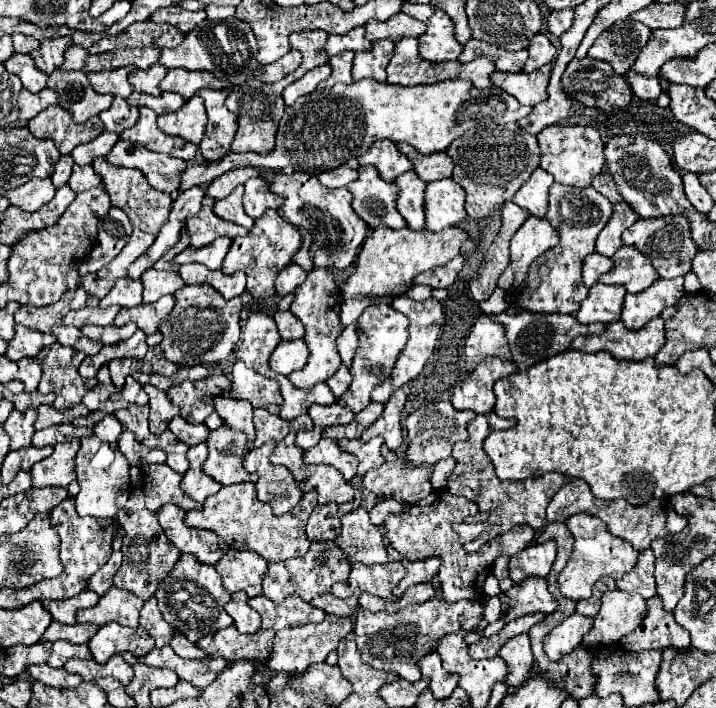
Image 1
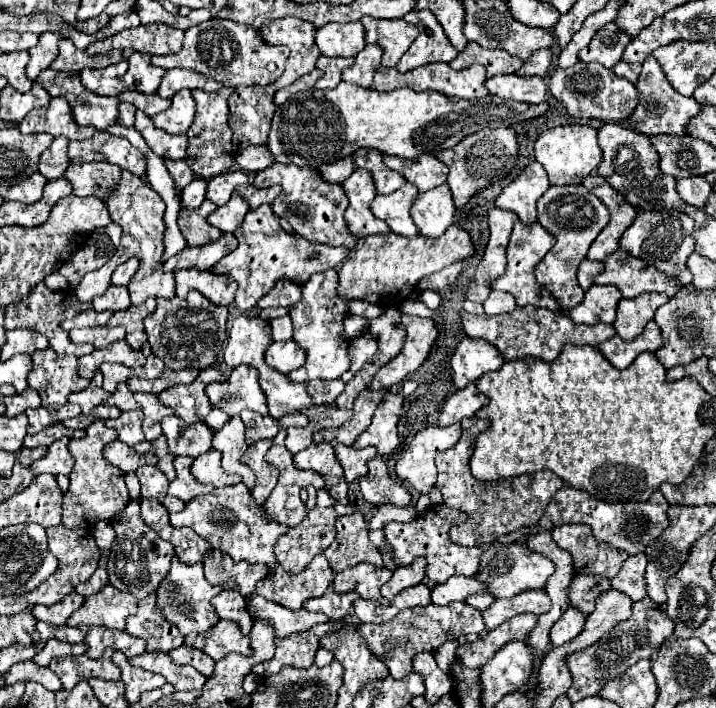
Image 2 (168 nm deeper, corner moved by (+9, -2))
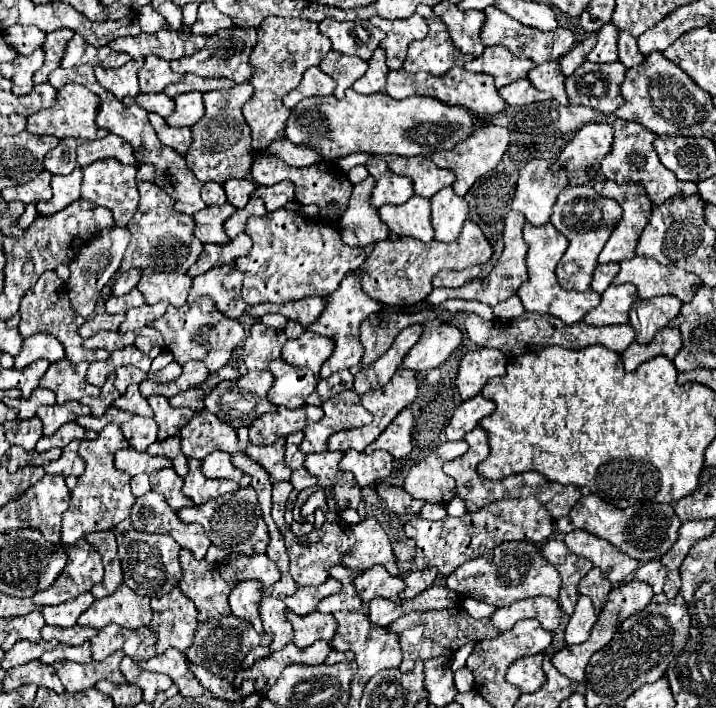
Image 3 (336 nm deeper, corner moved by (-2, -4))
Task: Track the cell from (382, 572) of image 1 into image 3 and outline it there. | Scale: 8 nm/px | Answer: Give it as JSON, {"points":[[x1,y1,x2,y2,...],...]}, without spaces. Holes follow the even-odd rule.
{"points":[[380,565,362,571,354,579,354,585,356,585,358,597,362,597,364,603,370,603,374,597,400,603,400,591,404,591,404,581,400,577,392,577]]}

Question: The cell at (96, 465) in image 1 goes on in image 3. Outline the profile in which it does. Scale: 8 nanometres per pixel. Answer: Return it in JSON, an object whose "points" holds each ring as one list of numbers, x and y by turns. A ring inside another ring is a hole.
{"points":[[108,423,104,431,98,433,96,439,80,443,80,457,84,459,86,469,78,477,78,485,72,491,68,511,64,511,62,515,60,539,64,545,76,543,84,533,90,533,90,531,114,529,120,521,128,519,128,511,136,497,130,491,130,475,114,467,114,453,118,449,128,449,128,447,130,445,116,423]]}

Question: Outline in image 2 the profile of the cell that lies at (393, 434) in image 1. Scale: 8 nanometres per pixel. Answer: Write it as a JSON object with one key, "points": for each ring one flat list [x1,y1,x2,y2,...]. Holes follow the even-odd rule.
{"points":[[387,391,383,401,379,403,371,425,367,431,363,431,353,447,367,447,373,445,379,455,391,453,399,445,399,435,397,435,397,421,403,409,403,395]]}

